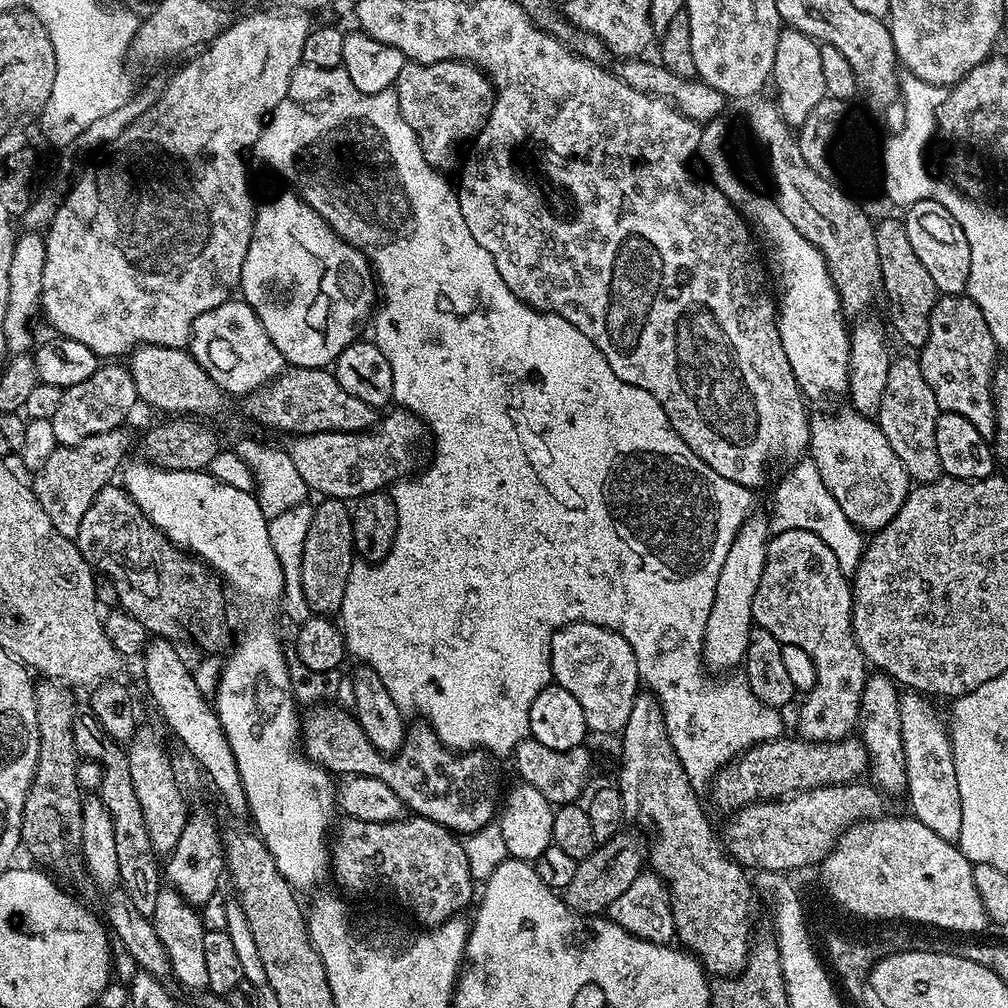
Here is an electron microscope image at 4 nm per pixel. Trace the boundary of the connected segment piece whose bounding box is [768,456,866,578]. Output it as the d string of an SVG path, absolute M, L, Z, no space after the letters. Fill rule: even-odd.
M808 456L795 461L786 476L779 482L772 502L772 516L768 521L773 533L786 530L806 530L822 539L830 550L834 550L834 558L838 558L838 566L842 566L842 574L846 577L856 573L858 562L866 547L865 537L859 528L852 524L842 512L834 495L826 488L816 468L816 464Z

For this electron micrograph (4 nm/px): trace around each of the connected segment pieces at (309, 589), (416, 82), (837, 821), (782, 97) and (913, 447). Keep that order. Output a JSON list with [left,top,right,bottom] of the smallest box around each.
[[302,498,354,617],[394,60,494,174],[722,782,885,874],[771,27,827,128],[876,355,942,484]]

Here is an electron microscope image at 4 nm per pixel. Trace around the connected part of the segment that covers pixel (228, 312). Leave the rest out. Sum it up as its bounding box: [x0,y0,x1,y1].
[190,298,286,397]

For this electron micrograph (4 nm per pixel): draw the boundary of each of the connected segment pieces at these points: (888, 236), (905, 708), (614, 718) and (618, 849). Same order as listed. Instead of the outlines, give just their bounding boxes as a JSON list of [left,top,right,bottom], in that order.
[[876,219,938,350],[900,691,962,842],[550,624,642,733],[562,830,646,916]]

